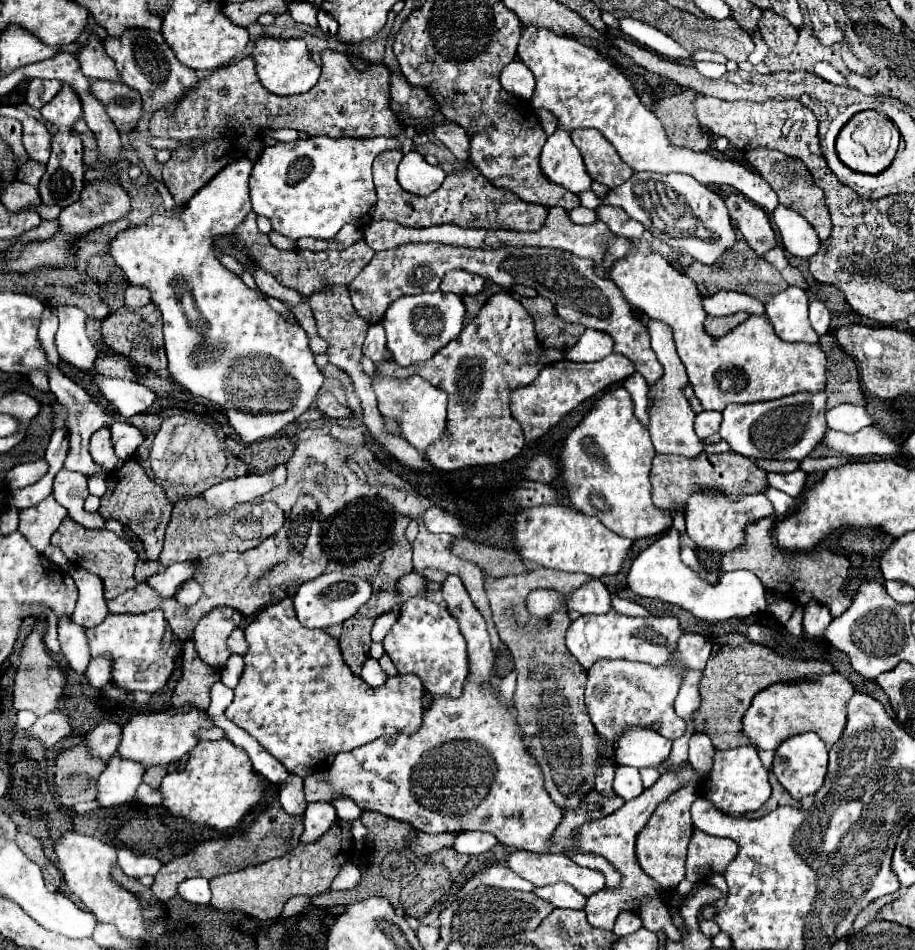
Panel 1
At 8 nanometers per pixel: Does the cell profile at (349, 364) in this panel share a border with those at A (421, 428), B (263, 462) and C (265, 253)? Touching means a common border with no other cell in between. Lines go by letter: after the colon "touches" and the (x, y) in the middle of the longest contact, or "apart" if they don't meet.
A: touches (371, 387)
B: apart
C: touches (326, 290)

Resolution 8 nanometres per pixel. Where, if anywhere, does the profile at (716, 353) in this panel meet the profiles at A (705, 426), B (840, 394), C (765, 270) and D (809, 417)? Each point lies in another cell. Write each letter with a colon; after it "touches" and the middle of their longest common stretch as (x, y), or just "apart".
A: touches (713, 410)
B: touches (826, 364)
C: touches (694, 283)
D: touches (772, 400)

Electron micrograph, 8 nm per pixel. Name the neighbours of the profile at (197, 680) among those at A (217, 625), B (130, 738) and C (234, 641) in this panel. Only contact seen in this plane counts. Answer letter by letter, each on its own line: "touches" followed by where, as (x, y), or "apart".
A: touches (201, 658)
B: touches (191, 705)
C: apart

